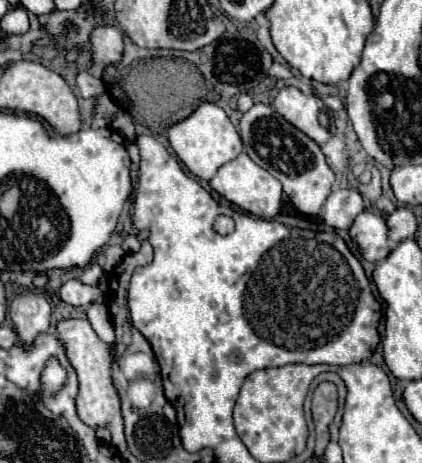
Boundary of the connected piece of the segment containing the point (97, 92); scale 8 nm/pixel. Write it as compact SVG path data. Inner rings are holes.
M80 73L76 81L78 81L80 95L84 99L98 99L104 93L104 83L98 77L90 75L90 73Z

